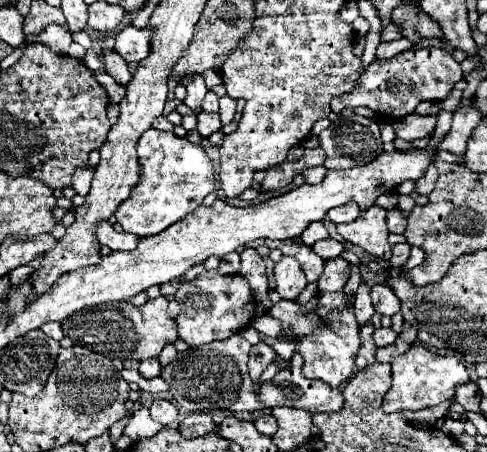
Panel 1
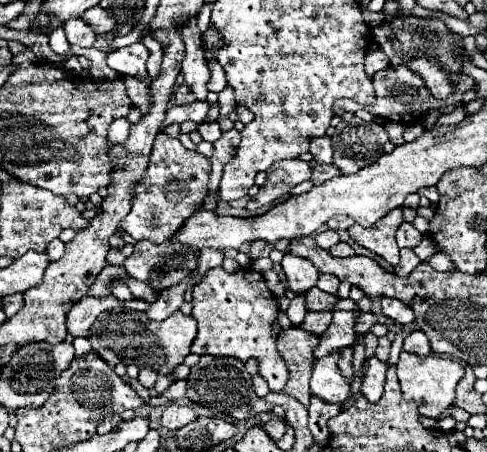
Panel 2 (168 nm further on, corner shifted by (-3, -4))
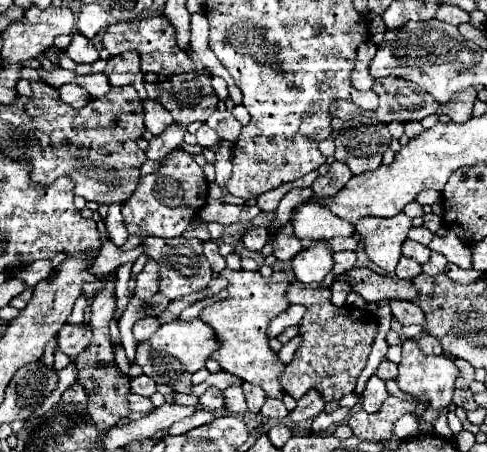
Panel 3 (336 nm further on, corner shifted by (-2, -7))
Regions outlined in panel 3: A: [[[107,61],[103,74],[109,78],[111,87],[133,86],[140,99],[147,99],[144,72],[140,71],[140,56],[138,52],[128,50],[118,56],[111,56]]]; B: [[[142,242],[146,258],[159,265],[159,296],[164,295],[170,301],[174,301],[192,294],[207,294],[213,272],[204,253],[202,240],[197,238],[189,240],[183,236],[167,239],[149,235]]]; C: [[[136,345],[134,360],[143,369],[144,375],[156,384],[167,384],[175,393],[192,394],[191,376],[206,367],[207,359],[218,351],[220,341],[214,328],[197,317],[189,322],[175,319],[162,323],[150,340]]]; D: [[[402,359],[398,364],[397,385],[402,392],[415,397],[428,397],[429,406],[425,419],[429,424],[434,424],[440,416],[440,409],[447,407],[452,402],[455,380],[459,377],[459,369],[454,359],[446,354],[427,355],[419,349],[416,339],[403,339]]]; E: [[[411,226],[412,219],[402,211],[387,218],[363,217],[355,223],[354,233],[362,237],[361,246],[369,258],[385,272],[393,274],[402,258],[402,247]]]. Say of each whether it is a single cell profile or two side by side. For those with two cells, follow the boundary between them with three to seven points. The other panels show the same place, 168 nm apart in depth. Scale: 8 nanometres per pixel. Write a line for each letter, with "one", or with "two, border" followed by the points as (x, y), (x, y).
A: one
B: one
C: one
D: one
E: one

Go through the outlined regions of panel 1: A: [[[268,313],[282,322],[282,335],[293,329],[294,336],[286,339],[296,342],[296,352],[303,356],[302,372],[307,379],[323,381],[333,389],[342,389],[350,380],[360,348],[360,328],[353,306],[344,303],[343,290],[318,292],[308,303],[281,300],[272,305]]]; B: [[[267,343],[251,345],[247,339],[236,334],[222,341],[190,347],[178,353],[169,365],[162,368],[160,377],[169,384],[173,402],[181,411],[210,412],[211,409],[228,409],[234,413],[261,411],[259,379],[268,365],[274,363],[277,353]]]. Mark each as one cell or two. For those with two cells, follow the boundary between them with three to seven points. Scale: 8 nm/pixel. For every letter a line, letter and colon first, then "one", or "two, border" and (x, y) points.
A: one
B: two, border (252, 345), (247, 357), (247, 372), (255, 382), (258, 382)

